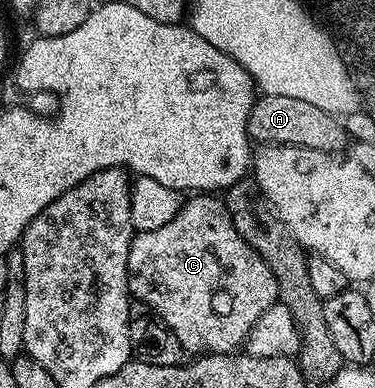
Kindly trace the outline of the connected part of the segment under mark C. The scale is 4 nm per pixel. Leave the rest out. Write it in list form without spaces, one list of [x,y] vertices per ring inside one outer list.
[[[195,194],[184,199],[179,213],[158,230],[132,235],[127,267],[127,290],[177,336],[187,354],[231,354],[244,347],[251,326],[279,298],[273,270],[237,234],[222,199],[215,194]]]

